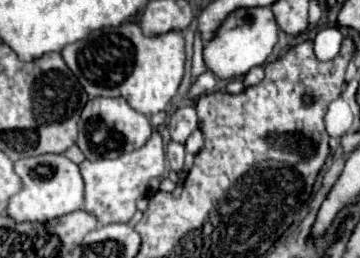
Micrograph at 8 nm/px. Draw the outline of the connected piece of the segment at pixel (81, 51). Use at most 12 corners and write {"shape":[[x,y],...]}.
{"shape":[[136,23],[94,31],[62,59],[88,97],[152,117],[178,93],[184,37]]}

